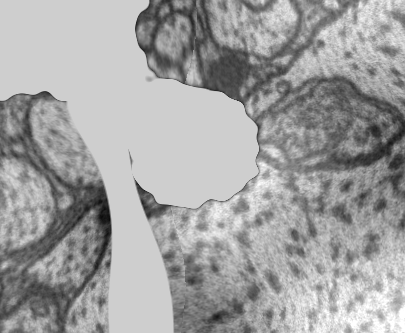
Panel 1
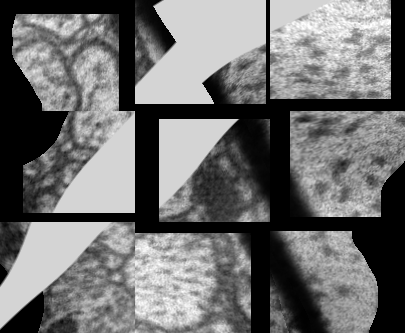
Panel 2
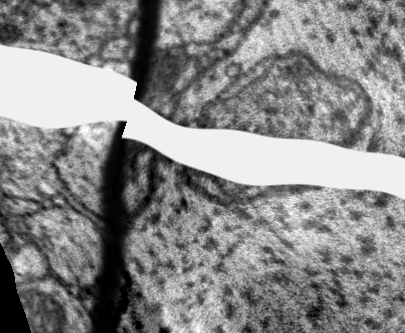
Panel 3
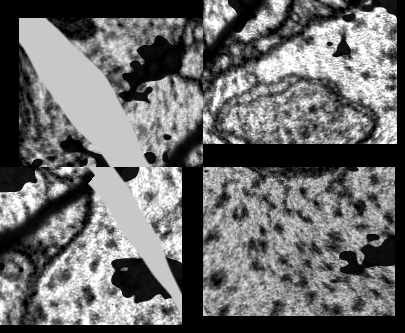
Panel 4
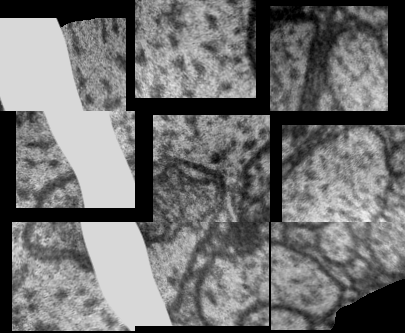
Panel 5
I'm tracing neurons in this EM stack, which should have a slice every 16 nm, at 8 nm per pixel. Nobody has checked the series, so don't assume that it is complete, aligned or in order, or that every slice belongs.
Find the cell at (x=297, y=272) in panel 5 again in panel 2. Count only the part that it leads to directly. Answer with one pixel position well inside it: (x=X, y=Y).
(x=117, y=119)

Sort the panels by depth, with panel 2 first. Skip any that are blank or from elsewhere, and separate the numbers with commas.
2, 4, 5, 1, 3

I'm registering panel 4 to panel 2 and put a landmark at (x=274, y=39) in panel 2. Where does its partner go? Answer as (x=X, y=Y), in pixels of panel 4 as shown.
(x=324, y=216)

